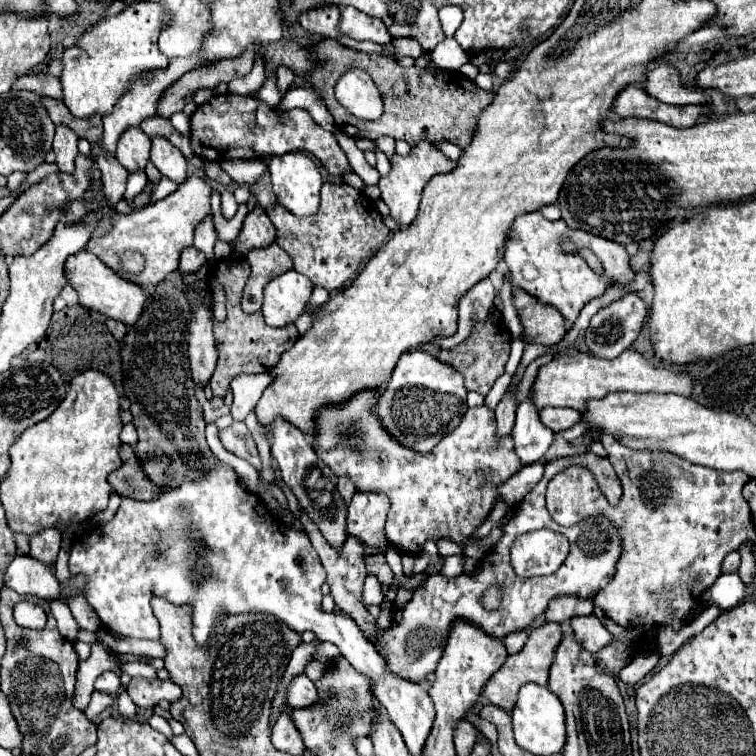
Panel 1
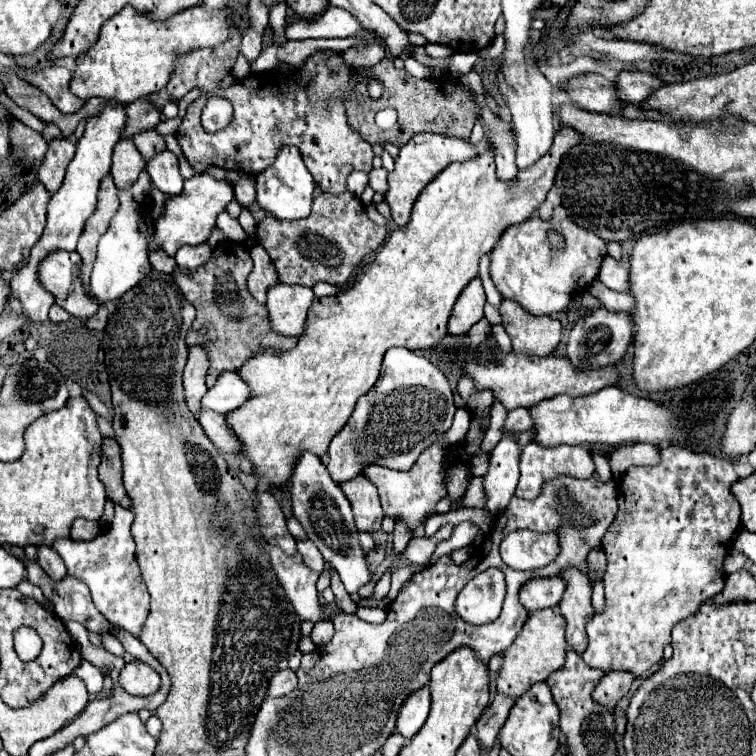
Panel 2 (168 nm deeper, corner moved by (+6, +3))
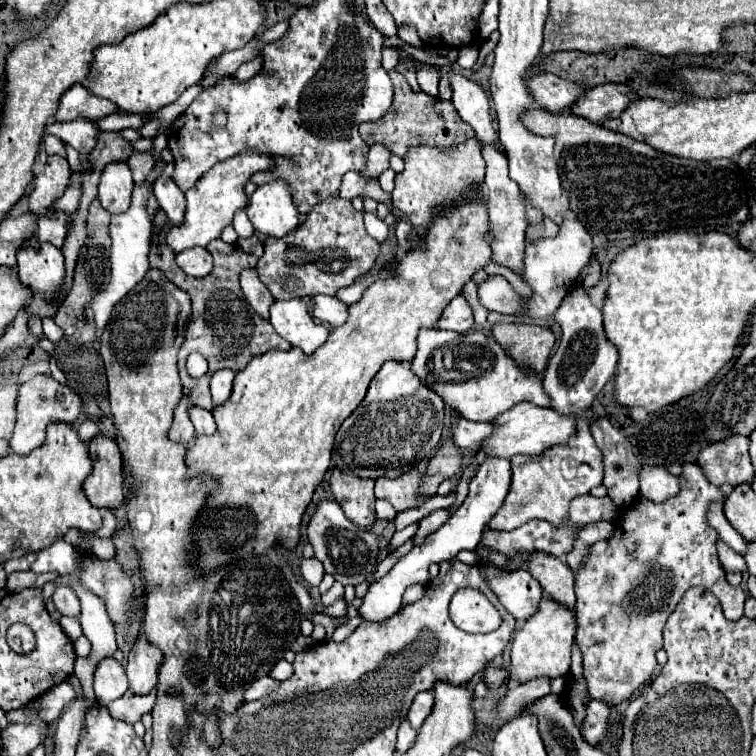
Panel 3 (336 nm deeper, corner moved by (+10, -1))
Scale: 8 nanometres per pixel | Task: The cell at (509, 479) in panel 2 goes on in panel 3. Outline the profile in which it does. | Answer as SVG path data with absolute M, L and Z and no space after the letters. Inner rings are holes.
M486 458L478 470L478 474L470 482L470 492L464 500L464 504L450 516L450 520L440 526L436 532L426 536L426 540L420 546L414 546L402 560L396 562L396 566L378 582L370 586L370 590L364 596L362 606L358 608L360 614L370 622L384 622L402 606L402 594L412 584L426 584L428 580L428 566L432 562L444 562L456 558L460 550L476 550L478 542L482 540L482 532L490 518L500 510L504 504L504 498L508 496L512 480L512 468L510 460L506 458Z

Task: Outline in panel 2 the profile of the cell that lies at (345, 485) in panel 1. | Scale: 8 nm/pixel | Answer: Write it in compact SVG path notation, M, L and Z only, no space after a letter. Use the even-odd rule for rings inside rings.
M390 348L378 382L356 402L348 424L330 442L328 472L332 480L338 484L352 480L368 464L408 470L452 426L454 412L452 388L440 368L408 348Z

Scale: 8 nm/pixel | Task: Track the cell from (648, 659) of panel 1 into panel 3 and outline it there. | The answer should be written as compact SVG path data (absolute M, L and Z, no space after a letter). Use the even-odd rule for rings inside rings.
M590 700L590 702L588 702L584 728L580 728L580 732L582 732L582 736L584 736L590 744L598 744L598 742L602 742L602 740L606 738L610 710L612 710L612 706L606 704L604 700Z

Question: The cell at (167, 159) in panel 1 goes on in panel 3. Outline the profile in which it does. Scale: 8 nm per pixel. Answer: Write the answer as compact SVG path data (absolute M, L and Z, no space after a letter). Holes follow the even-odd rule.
M168 176L156 178L154 196L156 196L160 208L166 212L168 220L174 222L174 224L180 224L182 218L184 218L186 200L184 200L184 192L176 186L176 182Z

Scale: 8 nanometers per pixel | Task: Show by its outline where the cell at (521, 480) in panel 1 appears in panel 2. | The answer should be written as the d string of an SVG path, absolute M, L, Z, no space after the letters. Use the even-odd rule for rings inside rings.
M472 478L470 480L470 486L462 498L460 504L452 502L450 510L456 510L458 506L462 508L482 508L484 506L484 490L482 490L482 478Z

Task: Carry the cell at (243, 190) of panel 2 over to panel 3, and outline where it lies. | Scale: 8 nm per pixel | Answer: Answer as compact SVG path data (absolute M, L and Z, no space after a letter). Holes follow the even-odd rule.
M240 208L236 214L234 214L234 222L232 222L234 230L238 232L240 238L248 238L254 234L254 228L252 228L252 222L248 220L246 216L246 208Z

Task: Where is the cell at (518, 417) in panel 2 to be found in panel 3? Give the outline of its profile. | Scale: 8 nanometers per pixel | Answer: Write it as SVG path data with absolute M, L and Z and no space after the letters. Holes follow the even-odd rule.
M452 420L452 428L454 428L454 440L460 448L478 452L482 448L482 444L494 432L494 422L476 424L476 422L470 422L470 420L458 420L458 422Z

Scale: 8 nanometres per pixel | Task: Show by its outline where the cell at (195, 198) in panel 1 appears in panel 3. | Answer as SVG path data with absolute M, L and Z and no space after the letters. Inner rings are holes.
M244 152L244 156L236 156L236 160L226 160L224 164L216 164L216 168L210 168L194 188L186 192L186 214L182 224L172 224L166 232L166 244L174 252L182 252L186 248L194 246L208 246L212 240L220 238L222 230L232 222L232 216L238 208L248 204L248 198L244 194L244 184L248 182L248 176L252 172L268 168L268 156L256 156L256 152Z

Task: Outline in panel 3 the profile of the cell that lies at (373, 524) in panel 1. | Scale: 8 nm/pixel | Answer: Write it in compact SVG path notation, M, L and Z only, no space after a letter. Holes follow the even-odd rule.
M334 468L330 476L330 488L348 520L352 520L360 530L374 526L374 480L348 476L344 472L336 472Z

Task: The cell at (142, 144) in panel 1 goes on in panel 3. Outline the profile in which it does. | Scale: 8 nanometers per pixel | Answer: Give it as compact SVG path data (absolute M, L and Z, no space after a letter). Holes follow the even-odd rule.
M110 162L102 170L98 198L110 214L124 212L130 204L132 188L134 188L134 182L132 182L132 172L130 172L128 164L126 162Z

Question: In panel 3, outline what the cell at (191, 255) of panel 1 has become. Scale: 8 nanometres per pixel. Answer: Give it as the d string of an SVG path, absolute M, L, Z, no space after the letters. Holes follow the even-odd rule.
M190 248L176 254L176 264L194 278L208 276L212 272L212 256L206 248Z

